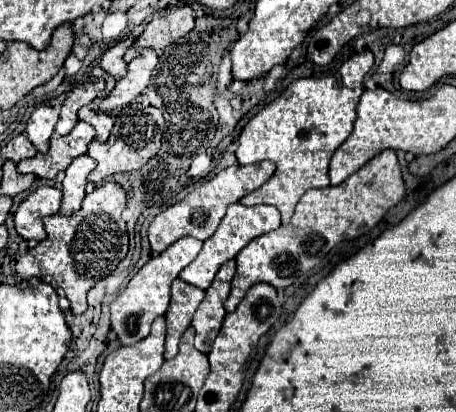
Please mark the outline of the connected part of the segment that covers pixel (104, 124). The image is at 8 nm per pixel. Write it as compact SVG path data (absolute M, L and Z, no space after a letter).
M81 107L81 109L79 109L79 119L95 127L95 131L97 131L95 139L97 139L97 141L107 141L107 137L111 135L113 119L111 119L109 115L105 115L105 113L101 113L101 111L95 111L95 109L91 109L91 107Z

